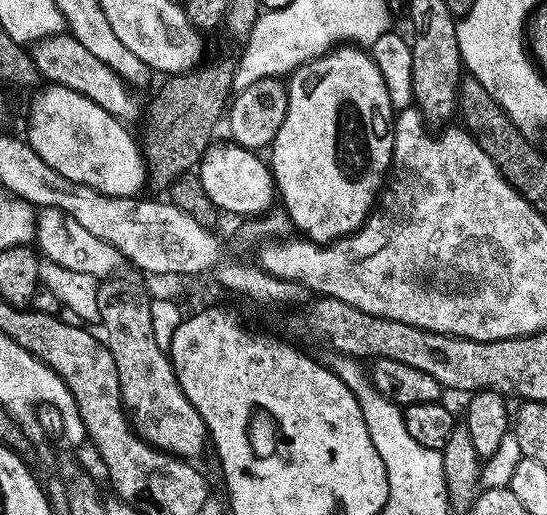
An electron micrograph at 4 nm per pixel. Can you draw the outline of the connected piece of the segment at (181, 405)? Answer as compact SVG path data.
M130 270L124 276L114 274L102 281L97 290L97 304L100 307L102 339L107 348L113 354L113 362L117 362L117 378L123 395L123 407L129 413L130 423L134 431L142 439L146 440L153 448L160 448L163 452L170 452L172 456L184 458L196 458L206 449L209 444L207 427L197 414L197 410L185 398L181 386L175 377L175 371L171 365L170 355L157 346L157 338L153 338L153 314L151 313L152 298L147 293L144 281L140 273Z

